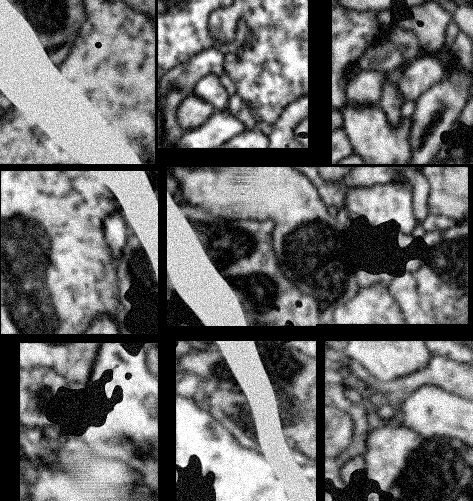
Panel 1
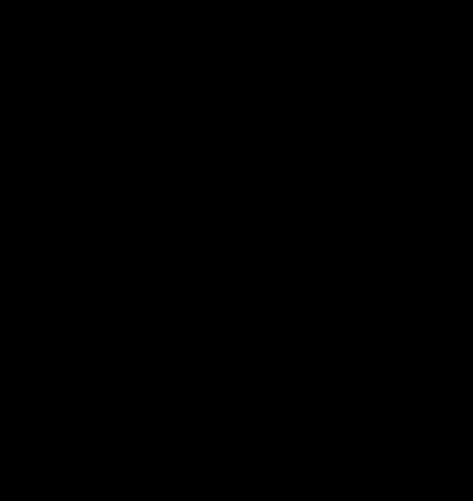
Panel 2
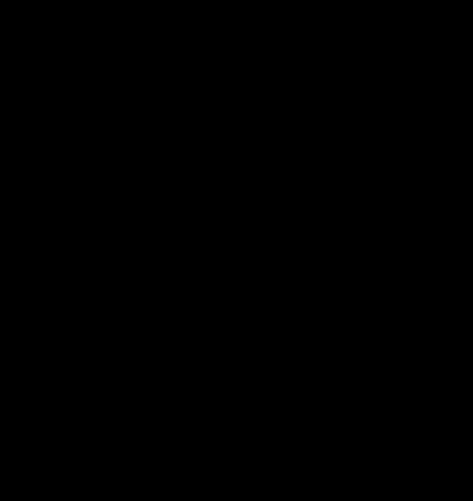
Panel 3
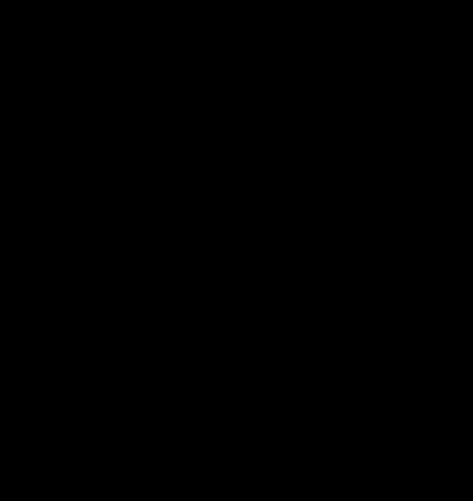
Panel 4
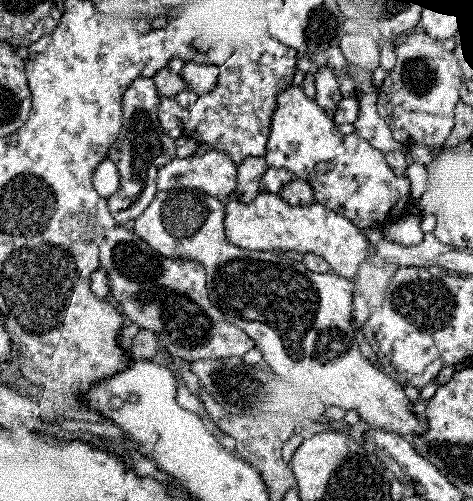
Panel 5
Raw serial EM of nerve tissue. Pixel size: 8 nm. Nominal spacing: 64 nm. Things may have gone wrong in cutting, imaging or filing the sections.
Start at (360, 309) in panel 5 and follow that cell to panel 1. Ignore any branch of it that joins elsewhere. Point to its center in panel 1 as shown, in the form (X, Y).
(387, 207)

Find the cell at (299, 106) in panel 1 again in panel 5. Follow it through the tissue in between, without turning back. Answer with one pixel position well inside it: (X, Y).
(250, 171)

